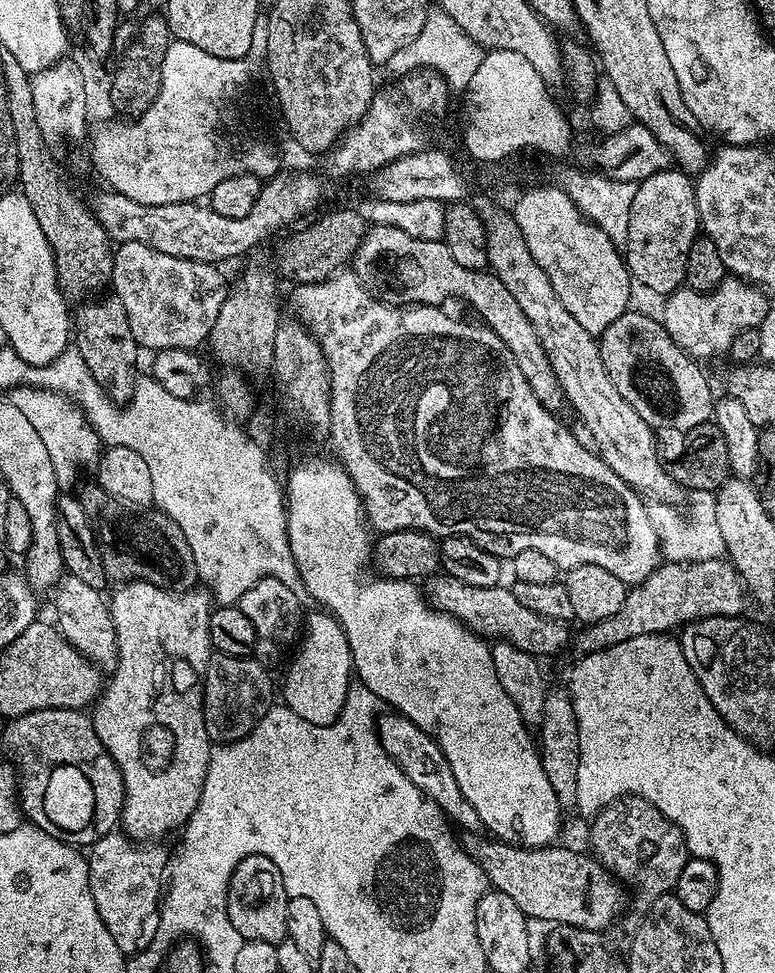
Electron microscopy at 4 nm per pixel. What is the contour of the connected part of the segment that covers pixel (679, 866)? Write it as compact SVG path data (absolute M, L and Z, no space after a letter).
M621 796L599 812L591 824L588 832L591 855L621 884L647 898L675 889L678 874L682 874L690 859L688 843L680 827L666 819L652 803L640 796Z

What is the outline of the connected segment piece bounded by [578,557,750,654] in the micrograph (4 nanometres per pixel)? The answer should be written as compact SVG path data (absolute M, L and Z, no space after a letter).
M726 558L689 562L687 564L663 563L642 583L633 585L623 600L617 614L602 622L589 625L581 636L580 652L587 654L598 649L608 649L630 638L664 634L695 620L712 616L741 617L747 604L748 592L731 561Z

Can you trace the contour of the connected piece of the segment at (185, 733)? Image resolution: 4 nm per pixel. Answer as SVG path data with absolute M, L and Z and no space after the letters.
M133 580L119 585L117 592L110 596L112 621L114 622L114 634L118 638L118 658L116 667L111 673L112 681L107 681L102 695L97 699L91 709L92 725L102 742L102 746L112 755L112 761L118 766L118 770L124 779L124 806L120 809L119 823L125 836L137 842L156 842L159 836L167 832L183 829L188 823L188 818L194 814L194 810L200 801L202 786L206 782L206 770L210 762L210 754L213 745L210 743L204 725L204 671L208 668L208 660L214 655L212 639L208 633L208 619L214 607L214 600L207 591L189 590L186 592L167 592L158 586L150 586L150 582Z

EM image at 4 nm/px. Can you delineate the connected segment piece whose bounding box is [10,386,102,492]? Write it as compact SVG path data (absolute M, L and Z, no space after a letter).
M30 386L17 387L11 393L10 399L18 406L18 410L33 423L34 430L41 435L50 455L50 462L54 463L56 481L62 492L72 490L76 480L76 468L78 466L95 465L102 454L100 436L88 424L83 411L73 408L67 397L60 393L51 392L48 389L37 389Z

